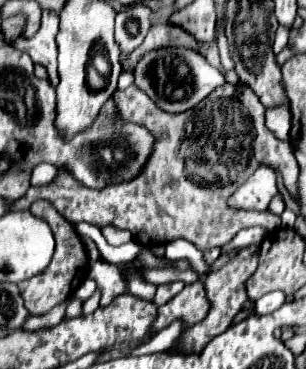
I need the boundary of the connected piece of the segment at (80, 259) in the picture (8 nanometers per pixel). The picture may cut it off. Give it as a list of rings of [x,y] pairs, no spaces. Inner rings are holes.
[[[38,200],[38,202],[34,202],[30,206],[30,212],[48,222],[56,243],[54,258],[52,258],[48,267],[42,273],[36,274],[34,278],[24,280],[18,284],[24,306],[30,310],[32,316],[38,316],[38,314],[50,312],[54,306],[62,304],[68,296],[74,294],[74,290],[80,286],[80,282],[88,276],[88,258],[86,258],[84,246],[82,246],[82,242],[80,242],[73,225],[62,214],[58,214],[50,206],[50,202]]]

